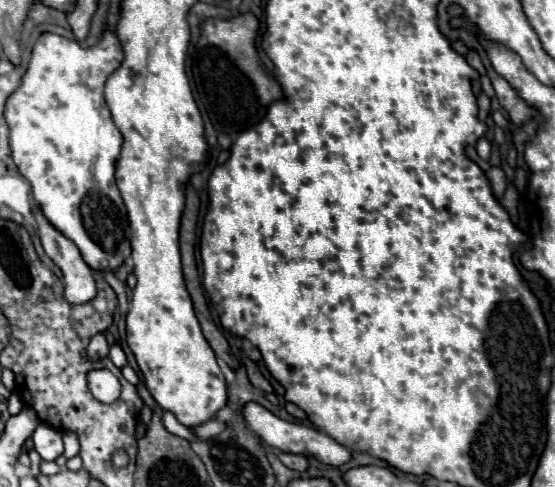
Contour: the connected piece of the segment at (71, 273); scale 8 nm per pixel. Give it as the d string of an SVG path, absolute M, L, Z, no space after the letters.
M40 210L34 212L38 222L38 234L42 246L50 260L62 272L64 296L70 304L86 304L96 296L96 280L92 276L92 268L82 260L78 248L74 248L72 240L66 240L44 216Z

